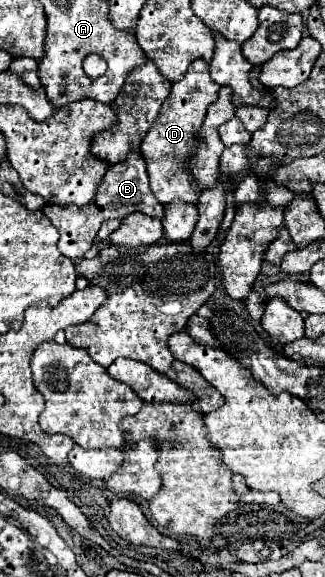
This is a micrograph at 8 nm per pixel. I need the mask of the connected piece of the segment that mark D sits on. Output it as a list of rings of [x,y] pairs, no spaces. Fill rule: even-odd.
[[[197,59],[189,65],[189,71],[173,83],[169,97],[165,99],[155,123],[141,141],[141,153],[147,163],[151,191],[161,205],[167,205],[175,199],[185,203],[197,203],[201,189],[195,189],[197,179],[189,171],[189,159],[197,149],[197,131],[203,125],[207,107],[217,101],[221,85],[217,85],[209,75],[209,65],[205,59]]]

